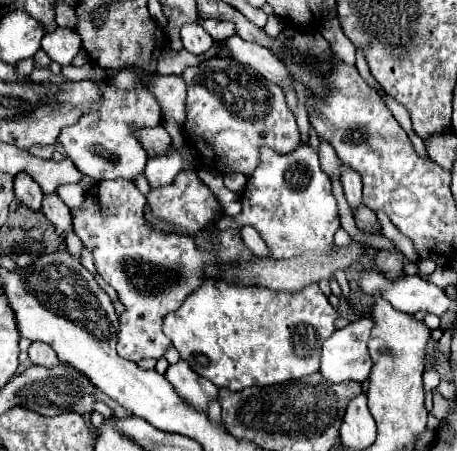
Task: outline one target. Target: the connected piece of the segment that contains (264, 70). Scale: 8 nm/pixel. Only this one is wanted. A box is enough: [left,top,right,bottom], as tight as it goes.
[222,34,292,86]

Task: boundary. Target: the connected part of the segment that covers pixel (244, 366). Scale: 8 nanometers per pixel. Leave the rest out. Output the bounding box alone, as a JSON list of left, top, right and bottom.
[162,278,338,392]

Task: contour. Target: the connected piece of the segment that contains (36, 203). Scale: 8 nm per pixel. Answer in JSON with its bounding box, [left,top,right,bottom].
[14,172,42,210]

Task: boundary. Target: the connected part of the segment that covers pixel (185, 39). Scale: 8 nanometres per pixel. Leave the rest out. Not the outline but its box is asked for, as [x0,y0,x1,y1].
[180,22,214,54]

